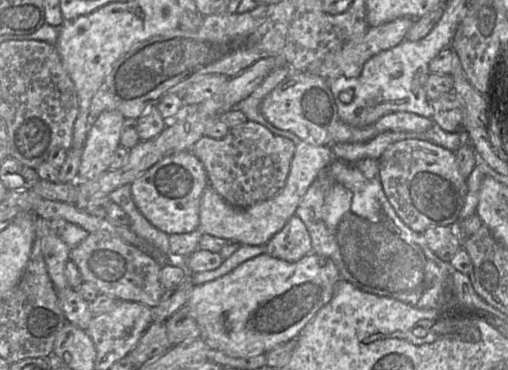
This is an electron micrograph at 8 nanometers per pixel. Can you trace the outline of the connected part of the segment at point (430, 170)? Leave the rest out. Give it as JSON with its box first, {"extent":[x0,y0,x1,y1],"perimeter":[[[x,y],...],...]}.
{"extent":[378,139,467,233],"perimeter":[[[408,139],[395,142],[389,146],[378,163],[379,179],[383,191],[398,217],[410,229],[423,233],[429,228],[452,225],[458,221],[464,205],[467,186],[465,178],[458,169],[455,152],[431,142]]]}

